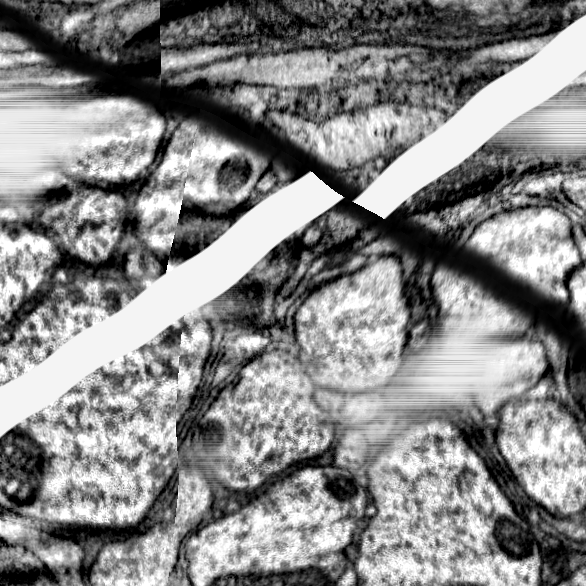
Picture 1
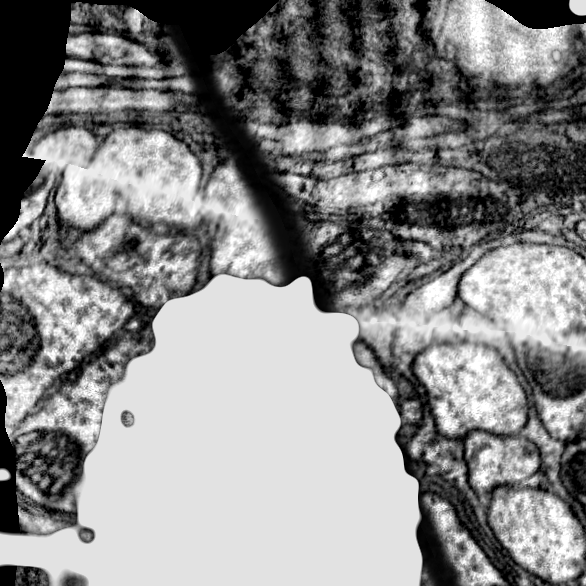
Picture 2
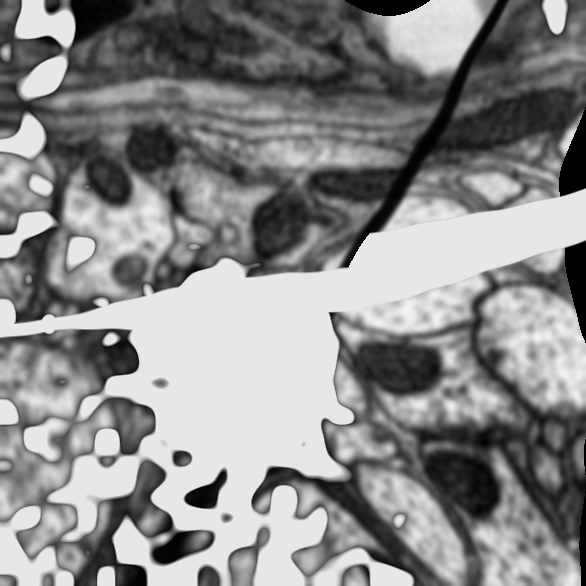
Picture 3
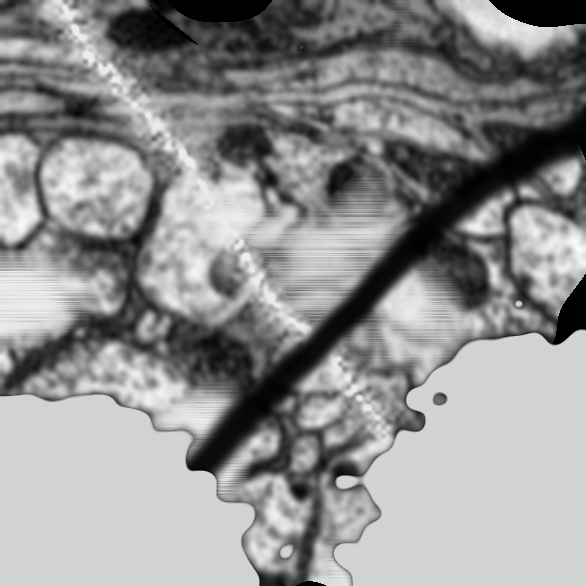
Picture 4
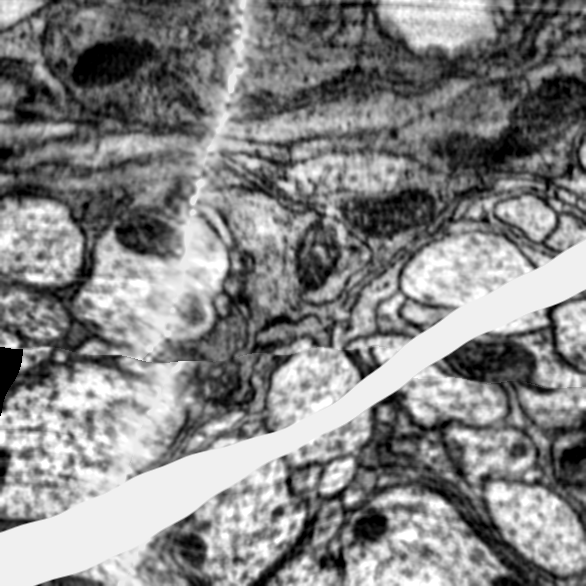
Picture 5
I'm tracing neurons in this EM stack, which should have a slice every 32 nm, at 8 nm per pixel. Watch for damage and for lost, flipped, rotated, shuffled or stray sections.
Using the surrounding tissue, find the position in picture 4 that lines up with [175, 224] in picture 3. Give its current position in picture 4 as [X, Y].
[267, 199]

